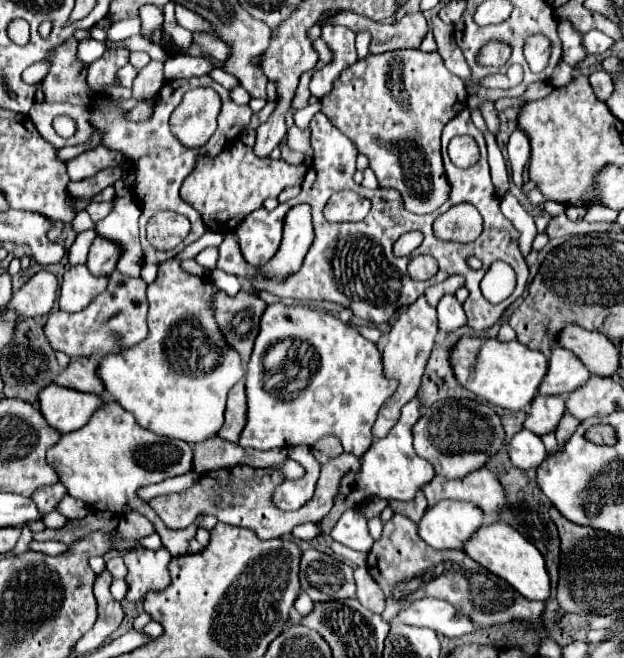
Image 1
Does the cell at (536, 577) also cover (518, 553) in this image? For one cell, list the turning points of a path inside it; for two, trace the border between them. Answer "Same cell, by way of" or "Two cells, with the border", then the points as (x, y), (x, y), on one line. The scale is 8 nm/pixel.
Same cell, by way of (522, 565)

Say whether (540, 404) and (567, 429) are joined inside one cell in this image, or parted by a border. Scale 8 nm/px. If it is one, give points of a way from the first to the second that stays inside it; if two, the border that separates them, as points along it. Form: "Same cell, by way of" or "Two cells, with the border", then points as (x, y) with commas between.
Two cells, with the border (554, 433), (557, 430), (557, 427), (559, 426), (559, 423), (561, 422), (561, 419), (564, 417), (564, 414), (566, 412)

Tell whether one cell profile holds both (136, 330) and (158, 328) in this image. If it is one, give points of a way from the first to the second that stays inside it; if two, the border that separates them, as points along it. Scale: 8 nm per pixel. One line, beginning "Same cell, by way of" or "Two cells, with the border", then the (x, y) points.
Two cells, with the border (101, 359), (107, 355), (124, 351), (126, 348), (134, 347), (146, 339), (148, 335), (148, 299), (146, 296), (148, 284)

